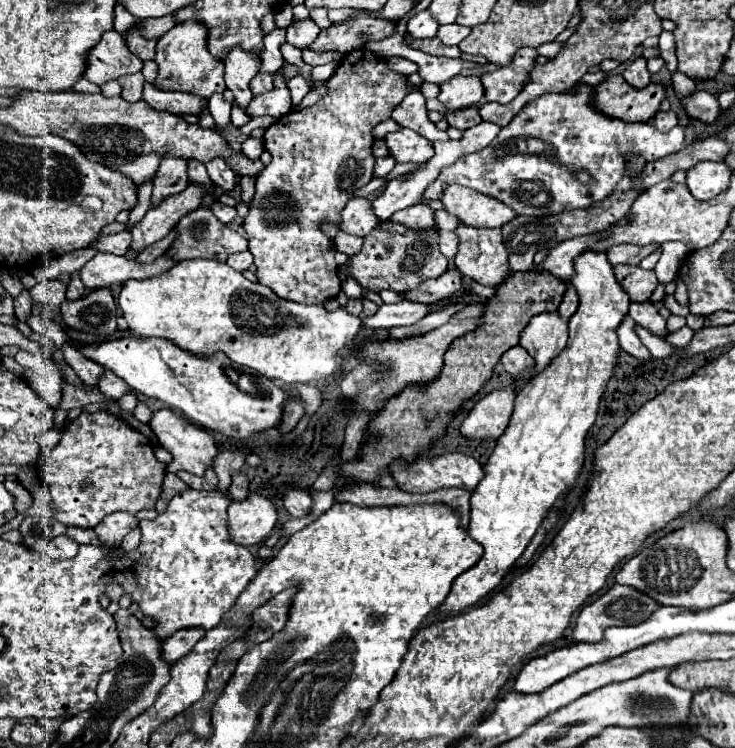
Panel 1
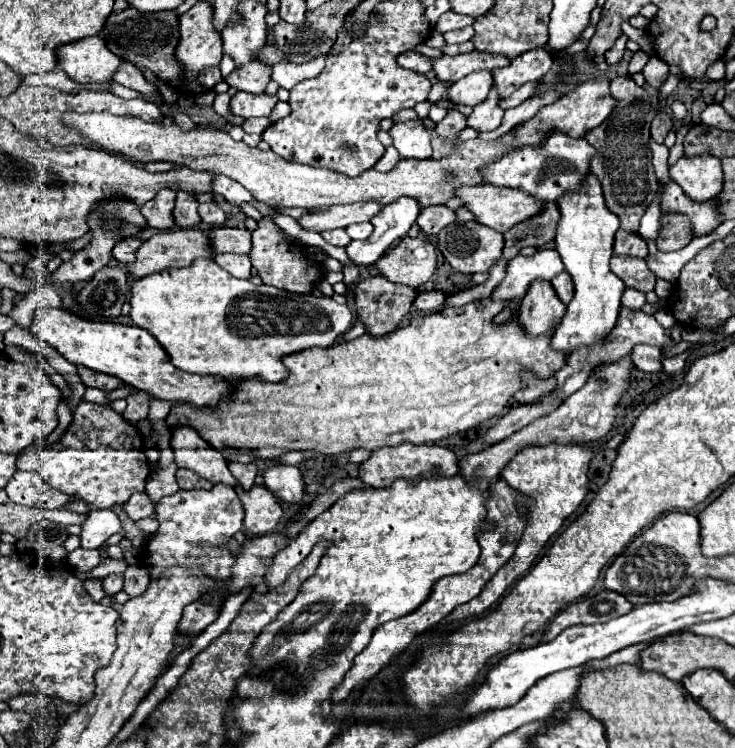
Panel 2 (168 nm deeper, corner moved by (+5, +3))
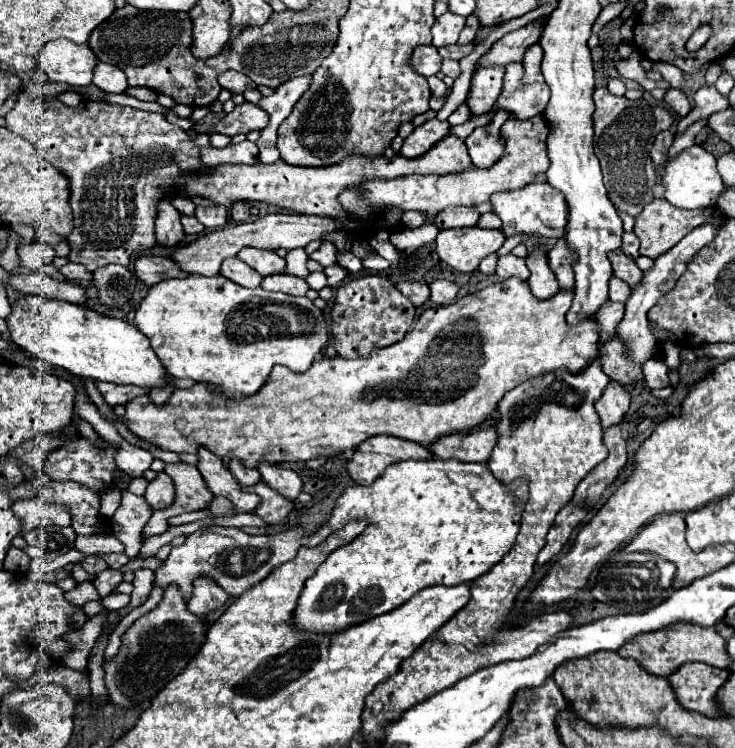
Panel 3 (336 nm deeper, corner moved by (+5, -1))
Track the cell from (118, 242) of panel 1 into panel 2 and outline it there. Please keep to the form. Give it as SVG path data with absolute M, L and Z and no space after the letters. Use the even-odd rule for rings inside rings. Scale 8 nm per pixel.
M129 236L129 238L121 240L121 242L117 242L117 246L113 248L113 256L117 260L127 260L129 262L129 260L135 258L135 250L139 248L139 244L141 244L141 238Z

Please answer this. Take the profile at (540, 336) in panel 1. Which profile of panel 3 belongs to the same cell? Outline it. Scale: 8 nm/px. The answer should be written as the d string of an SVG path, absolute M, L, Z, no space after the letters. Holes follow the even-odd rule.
M539 246L533 252L529 252L527 264L531 270L531 276L527 280L531 286L531 292L539 300L551 298L559 290L559 284L557 284L557 278L553 276L553 270L549 268L549 262L547 262L547 248Z

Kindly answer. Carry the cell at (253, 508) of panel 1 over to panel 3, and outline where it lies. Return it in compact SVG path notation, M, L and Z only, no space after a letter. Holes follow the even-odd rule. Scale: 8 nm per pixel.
M259 482L259 484L253 484L253 486L247 486L243 488L245 492L253 492L253 494L259 494L261 496L261 506L255 510L257 516L261 516L265 522L269 524L279 524L287 518L287 514L293 510L295 502L281 496L279 492L273 492L273 488L269 488L269 484L265 482Z

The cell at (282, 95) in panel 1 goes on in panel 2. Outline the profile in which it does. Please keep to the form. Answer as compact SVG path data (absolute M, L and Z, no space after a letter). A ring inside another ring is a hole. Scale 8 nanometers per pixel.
M237 92L231 98L231 110L237 116L253 118L253 116L269 116L277 104L277 96L257 96L247 92Z

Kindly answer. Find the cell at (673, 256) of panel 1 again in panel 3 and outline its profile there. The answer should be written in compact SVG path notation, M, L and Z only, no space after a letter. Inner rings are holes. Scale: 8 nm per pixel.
M663 198L653 200L649 206L643 208L643 212L635 218L635 228L633 232L637 234L637 238L641 240L641 248L639 252L647 258L657 258L663 252L671 250L681 238L685 238L693 228L701 226L701 224L709 224L713 222L713 216L717 214L717 208L699 208L697 212L685 212L681 208L673 208L673 204L669 204Z

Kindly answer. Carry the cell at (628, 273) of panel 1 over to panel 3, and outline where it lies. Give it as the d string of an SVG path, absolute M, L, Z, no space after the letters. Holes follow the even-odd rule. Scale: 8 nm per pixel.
M613 250L609 252L609 260L611 260L611 266L613 266L613 274L617 278L621 278L623 282L627 282L631 288L641 284L641 278L643 278L643 272L637 268L635 260L625 256L621 250Z

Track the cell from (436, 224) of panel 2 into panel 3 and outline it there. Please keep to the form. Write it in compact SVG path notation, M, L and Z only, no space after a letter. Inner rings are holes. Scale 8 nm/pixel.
M445 208L445 212L441 212L435 222L441 224L443 228L461 228L475 226L479 216L481 214L475 208Z

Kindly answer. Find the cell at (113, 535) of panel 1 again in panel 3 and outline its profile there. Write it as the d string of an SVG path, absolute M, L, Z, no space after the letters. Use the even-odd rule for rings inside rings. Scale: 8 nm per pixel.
M159 472L157 478L149 482L147 492L145 492L147 502L149 502L155 510L167 508L167 506L173 502L173 496L175 496L175 484L173 484L171 476L165 474L165 472Z

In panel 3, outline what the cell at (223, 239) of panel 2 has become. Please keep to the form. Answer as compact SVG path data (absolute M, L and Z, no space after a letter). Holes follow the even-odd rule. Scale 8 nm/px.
M243 248L237 258L245 260L249 266L253 266L259 274L263 276L271 276L271 274L281 274L285 272L287 260L277 256L275 252L267 252L267 250L257 250L257 248Z

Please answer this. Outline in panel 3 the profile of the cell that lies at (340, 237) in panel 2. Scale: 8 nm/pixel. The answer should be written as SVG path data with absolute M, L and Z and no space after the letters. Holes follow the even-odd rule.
M323 242L323 246L317 252L313 252L309 258L319 262L323 268L327 268L327 266L335 264L335 252L337 252L337 248L331 242Z

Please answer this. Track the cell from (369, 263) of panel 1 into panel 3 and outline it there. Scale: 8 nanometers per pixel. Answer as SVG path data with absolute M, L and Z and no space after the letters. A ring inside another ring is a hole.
M399 282L397 288L411 300L415 308L423 306L429 300L429 286L425 282Z

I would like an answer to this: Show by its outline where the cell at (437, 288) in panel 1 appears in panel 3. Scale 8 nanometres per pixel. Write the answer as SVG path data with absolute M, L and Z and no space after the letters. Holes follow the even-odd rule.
M373 274L361 276L341 284L335 292L335 304L331 308L331 344L335 346L337 356L369 356L375 348L385 348L403 340L413 320L413 304L387 278Z

